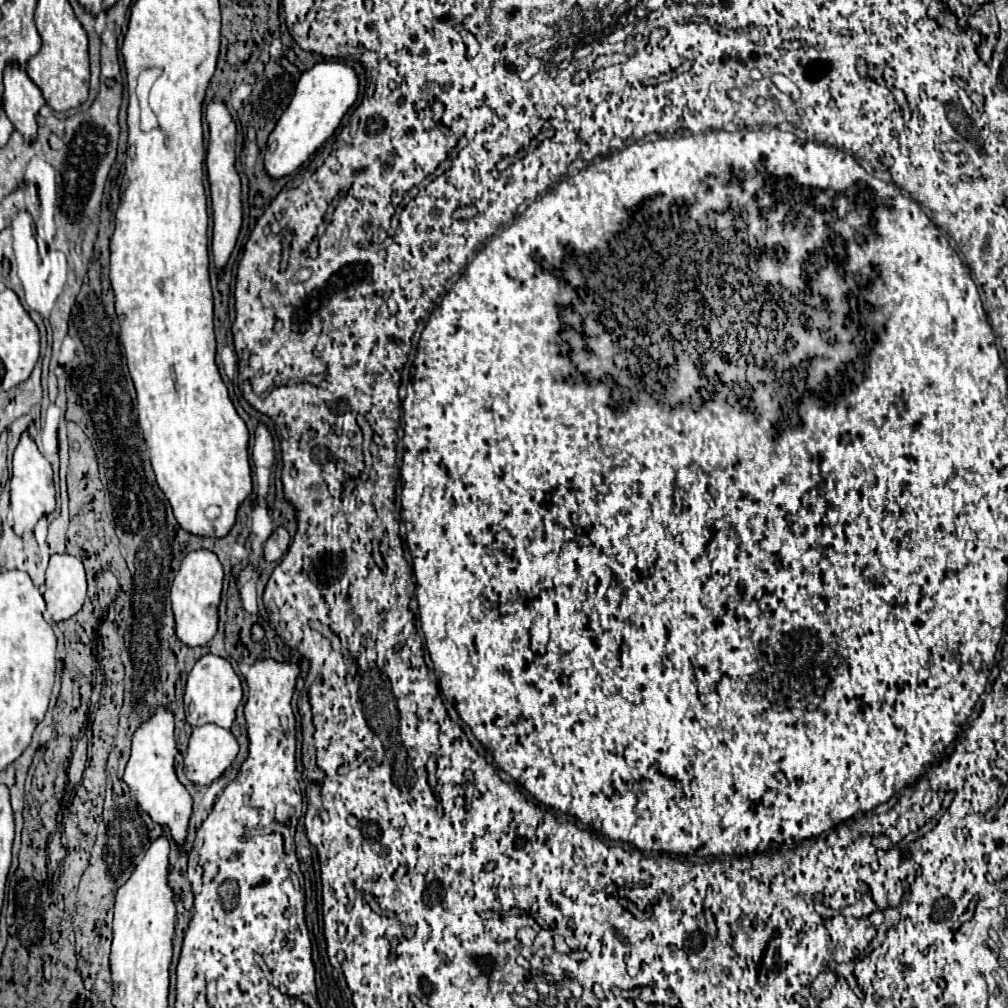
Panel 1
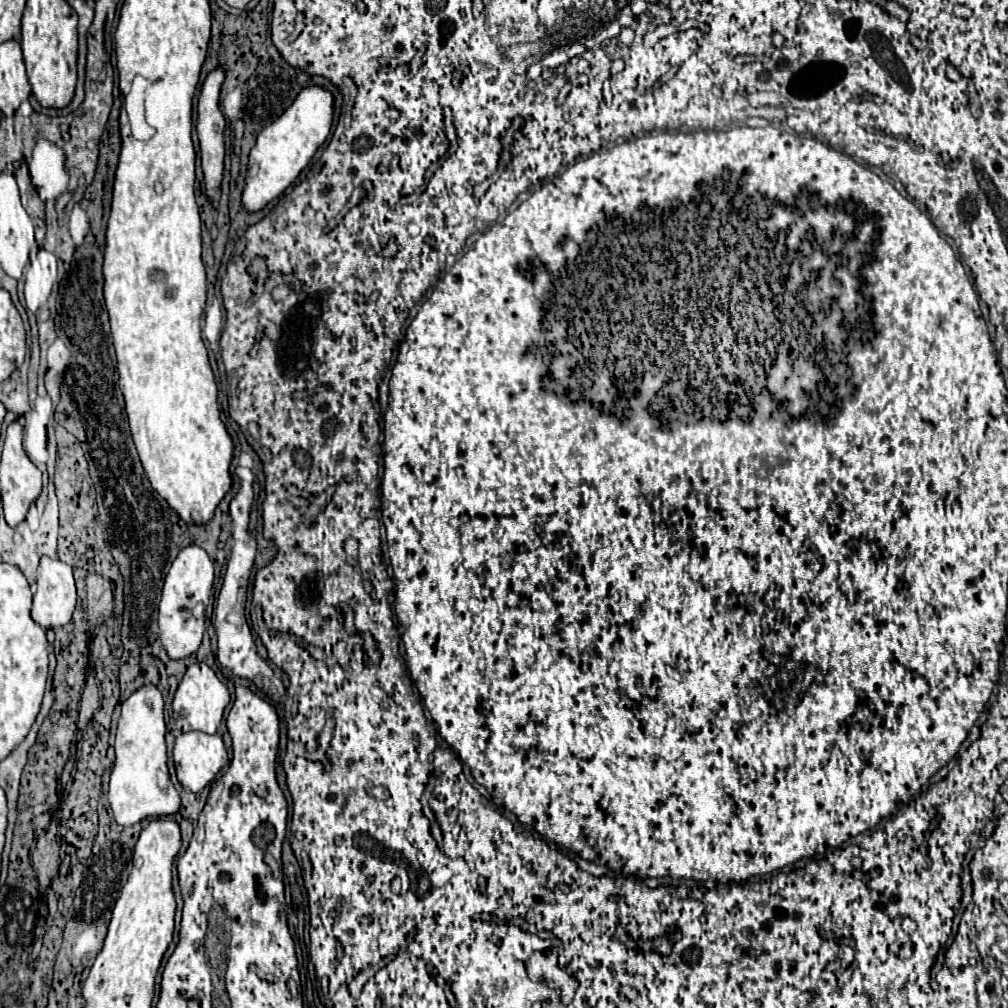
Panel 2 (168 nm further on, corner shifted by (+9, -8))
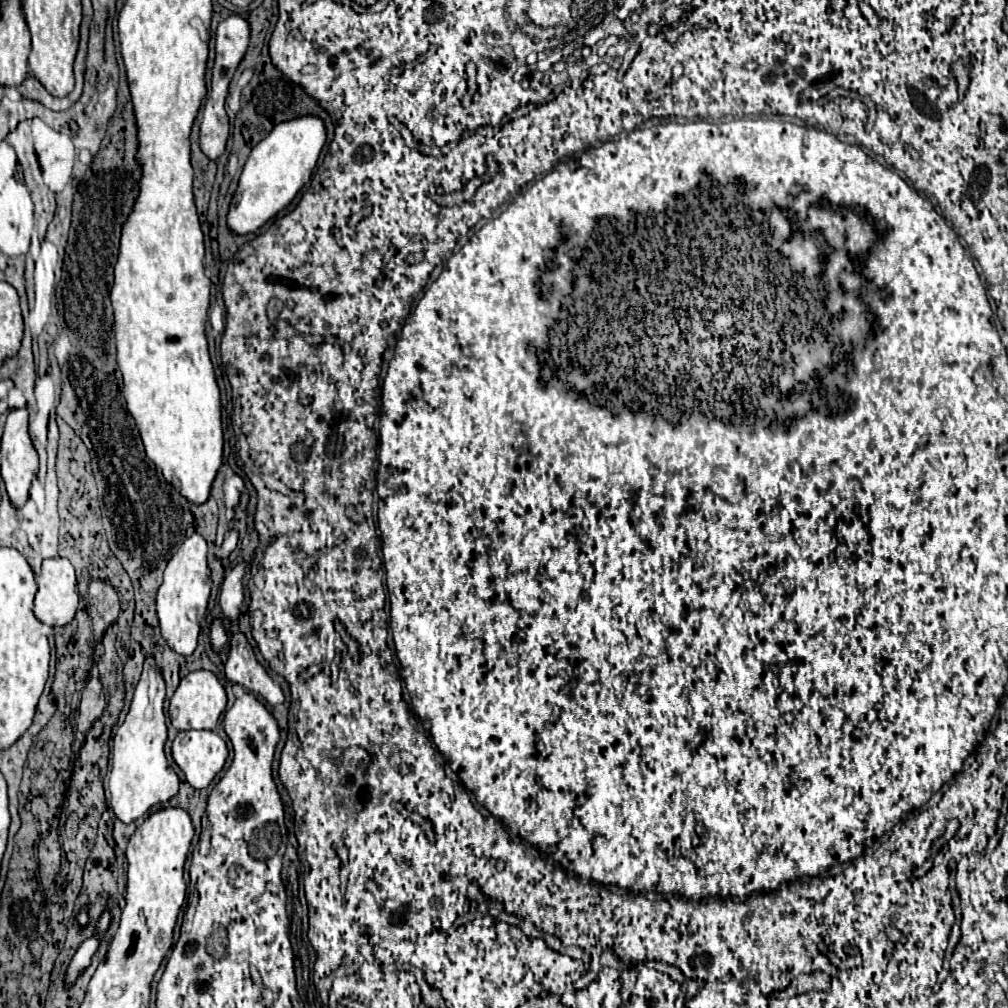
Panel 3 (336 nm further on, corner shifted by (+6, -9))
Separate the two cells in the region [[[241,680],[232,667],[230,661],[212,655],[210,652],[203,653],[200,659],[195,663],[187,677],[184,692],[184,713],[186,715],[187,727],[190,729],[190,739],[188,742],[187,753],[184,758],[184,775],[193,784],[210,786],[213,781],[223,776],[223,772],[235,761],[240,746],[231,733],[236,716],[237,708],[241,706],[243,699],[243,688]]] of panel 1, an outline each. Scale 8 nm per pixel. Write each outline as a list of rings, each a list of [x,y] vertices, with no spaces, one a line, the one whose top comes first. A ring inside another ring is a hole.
[[[210,652],[203,653],[187,677],[184,692],[187,727],[192,729],[200,725],[215,724],[230,730],[237,716],[237,708],[241,706],[243,699],[241,684],[230,661]]]
[[[206,724],[190,729],[184,775],[193,784],[210,786],[235,761],[240,746],[231,730]]]

